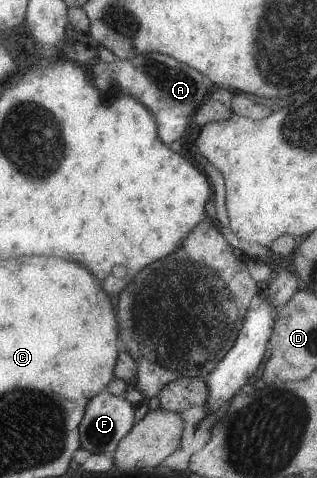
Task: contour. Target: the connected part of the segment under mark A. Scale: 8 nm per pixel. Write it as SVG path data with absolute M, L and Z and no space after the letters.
M141 52L129 59L95 63L91 75L93 85L98 90L105 92L115 82L118 85L117 94L134 97L147 108L155 120L157 137L165 145L183 137L189 115L201 105L207 93L200 73L195 73L195 69L189 69L187 65L157 52Z

